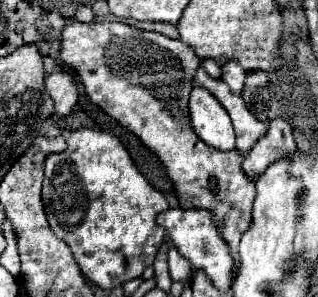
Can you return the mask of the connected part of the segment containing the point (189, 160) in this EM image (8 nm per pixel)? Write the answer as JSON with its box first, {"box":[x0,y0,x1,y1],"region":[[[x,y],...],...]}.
{"box":[59,22,255,278],"region":[[[71,22],[63,28],[61,34],[61,48],[59,48],[61,60],[71,66],[77,76],[81,78],[87,96],[111,118],[115,118],[119,124],[129,128],[133,134],[141,138],[141,142],[151,148],[159,160],[163,162],[169,180],[175,186],[175,194],[179,198],[181,208],[203,208],[209,210],[213,216],[213,224],[217,226],[219,234],[227,242],[231,254],[233,254],[233,278],[239,270],[239,240],[245,228],[249,228],[251,220],[251,206],[255,196],[255,182],[243,172],[241,168],[241,154],[239,152],[223,152],[207,146],[199,136],[195,136],[191,124],[189,124],[189,92],[191,92],[191,78],[193,72],[199,68],[201,60],[191,52],[191,48],[185,48],[181,40],[167,38],[157,32],[145,32],[131,28],[123,22]]]}

